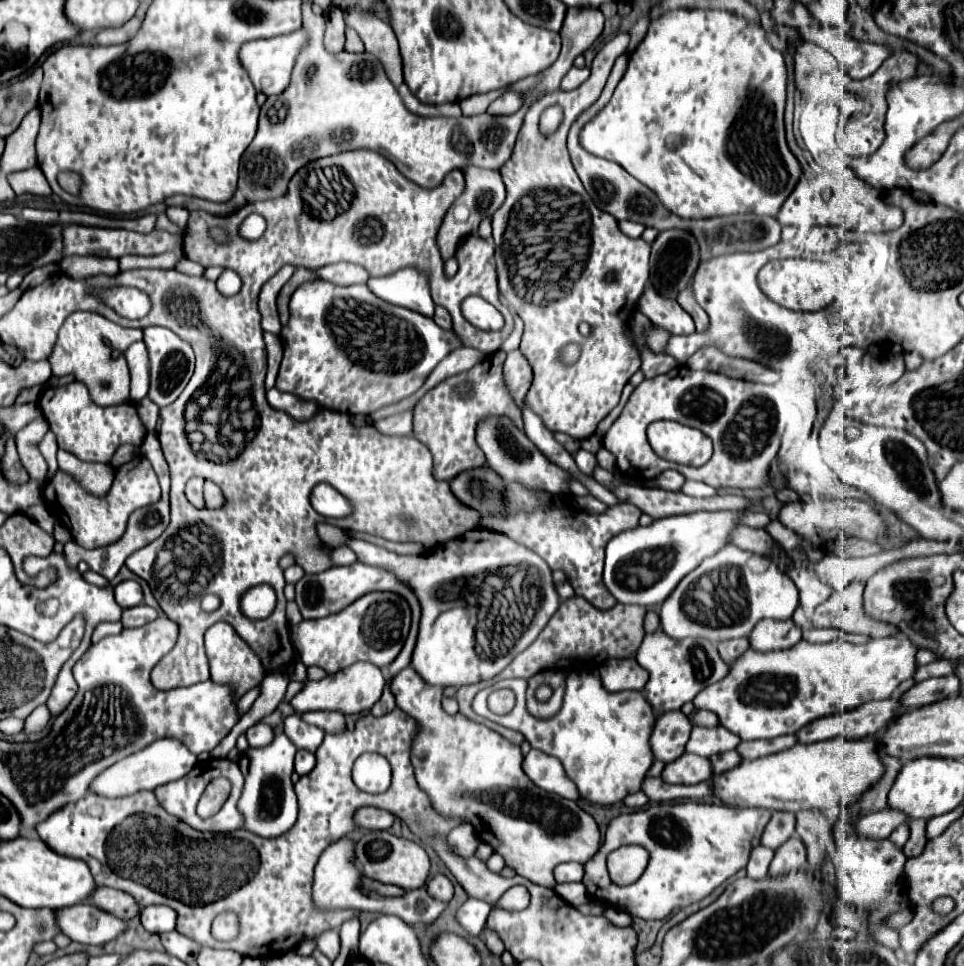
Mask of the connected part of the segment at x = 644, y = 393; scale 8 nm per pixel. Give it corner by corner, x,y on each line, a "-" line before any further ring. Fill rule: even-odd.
677,366
663,376
643,380
631,394
617,422
603,436
603,446
617,458
621,474
655,478
665,470
679,470
687,480
699,480
715,488
763,488
771,484
771,468
779,456
781,436
787,422
807,418
813,428
817,406
815,390
805,390
789,382
755,384
731,380
715,372
695,372
-
655,420
675,420
685,426
699,428
713,438
715,452
705,466
683,466
660,458
647,440
647,426

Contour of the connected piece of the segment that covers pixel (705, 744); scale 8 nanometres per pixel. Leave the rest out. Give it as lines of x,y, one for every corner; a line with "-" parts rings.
693,728
691,738
685,746
685,752
711,758
715,754
735,750
739,746
739,736
729,732
727,728

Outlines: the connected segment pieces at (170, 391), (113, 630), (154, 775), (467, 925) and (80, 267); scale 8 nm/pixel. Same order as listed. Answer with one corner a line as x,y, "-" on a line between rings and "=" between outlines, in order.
149,326
143,330
145,338
143,342
147,344
149,350
149,362
151,362
151,392
149,398
159,406
165,408
177,400
177,396
183,392
187,386
193,368
195,368
195,354
189,342
179,338
175,332
163,326
=
103,622
95,628
93,632
93,642
99,642
103,636
109,636
109,634
119,634
121,632
121,622
=
161,738
161,740
155,740
153,744
149,744
147,748
133,752
131,756
119,760
111,768
107,768
105,772
101,772
93,780
91,790
101,794
101,796
111,796
111,798
129,796
129,794
135,794
139,790
155,790
157,786
163,786
163,784
169,784
169,782
183,778
193,768
195,762
197,762
195,754
181,740
=
467,898
455,918
465,932
469,932
471,936
479,936
485,928
485,902
477,898
=
65,256
61,260
61,270
71,278
87,278
95,274
113,276
119,272
119,262
115,258
101,256

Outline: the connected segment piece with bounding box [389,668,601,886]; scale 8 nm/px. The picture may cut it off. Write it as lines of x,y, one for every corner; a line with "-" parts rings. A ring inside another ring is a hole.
413,668
401,670
397,676
389,682
391,692
397,700
397,706
411,714
419,724
419,736
415,738
413,750
411,750
411,762
415,768
417,784
429,794
433,808
439,814
445,816
463,816
469,824
475,826
481,840
493,846
495,852
499,852
505,858
505,864
511,866
519,876
539,884
539,886
553,886
553,868
559,862
581,862
585,864
591,860
601,844
601,832
595,824
595,820
583,812
573,800
563,800
557,794
545,792
537,788
523,772
521,768
521,750
519,746
511,744
509,740
503,740
497,732
489,730
483,724
475,724
473,720
467,720
463,714
449,716
441,708
441,690
439,688
427,688
423,680
419,680
419,674
-
507,790
517,792
519,800
511,802
491,802
497,796
503,796

